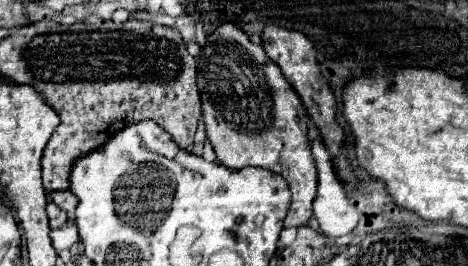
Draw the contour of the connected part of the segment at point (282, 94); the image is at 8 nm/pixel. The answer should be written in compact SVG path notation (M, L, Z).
M223 24L217 32L207 38L207 46L203 46L199 64L199 92L203 102L203 120L207 126L207 138L213 144L217 154L217 162L227 168L243 168L243 166L259 166L267 168L275 174L281 174L293 194L291 208L285 218L287 226L305 226L313 216L313 200L317 194L317 168L315 158L311 154L311 138L307 126L307 112L301 104L297 92L287 84L279 66L275 66L259 44L253 44L245 32L241 32L235 24Z

